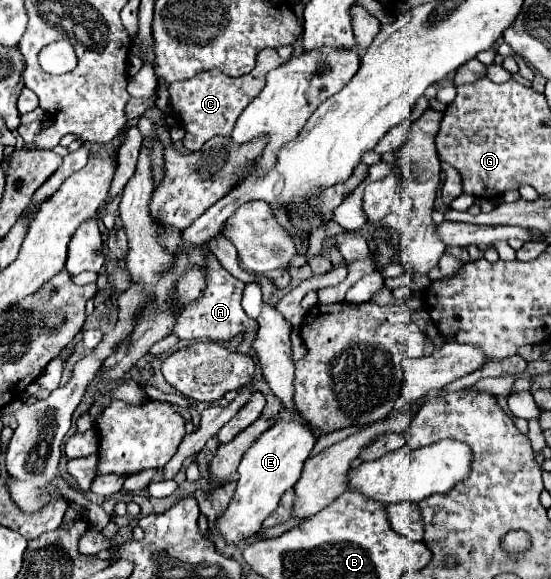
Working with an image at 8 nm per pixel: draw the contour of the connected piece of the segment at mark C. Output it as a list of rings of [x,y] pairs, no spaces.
[[[263,49],[257,55],[257,65],[249,75],[241,77],[227,77],[221,71],[203,71],[187,81],[171,83],[169,85],[169,109],[173,115],[173,121],[185,129],[183,147],[187,151],[199,151],[205,141],[209,141],[215,135],[231,135],[239,115],[243,113],[243,107],[247,107],[265,87],[265,75],[279,67],[283,59],[277,55],[275,49]]]

